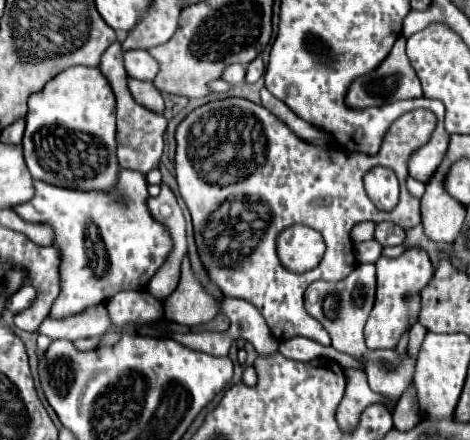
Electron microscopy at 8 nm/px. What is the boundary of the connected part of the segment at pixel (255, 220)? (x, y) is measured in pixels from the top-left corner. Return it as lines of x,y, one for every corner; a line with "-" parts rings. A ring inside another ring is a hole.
228,98
208,102
186,116
186,120
176,128
176,180
180,194
192,214
194,236
198,244
200,258
216,282
222,294
250,300
264,316
272,336
276,340
304,336
316,339
323,346
331,345
328,332
316,322
304,308
302,296
310,282
314,280
342,280
354,269
356,259
350,230
356,222
394,222
402,228
412,228
420,224
420,200
414,198
406,188
408,178
408,158
422,148
436,128
436,114
430,110
410,110
392,123
380,152
375,156
364,154
344,154
340,150
326,152
302,142
282,120
272,116
264,106
258,106
244,98
-
228,108
240,110
238,124
242,126
240,142
252,142
248,152
258,152
254,142
260,142
262,154
250,156
258,160
256,172
244,178
234,178
236,182
224,184
220,188
202,176
200,168
196,170
190,158
190,140
192,126
206,120
212,114
224,114
-
374,166
392,168
400,180
400,202
394,210
378,210
372,200
366,196
363,177
-
294,224
304,224
318,230
326,242
326,252
320,264
308,272
296,274
282,266
276,254
278,234

